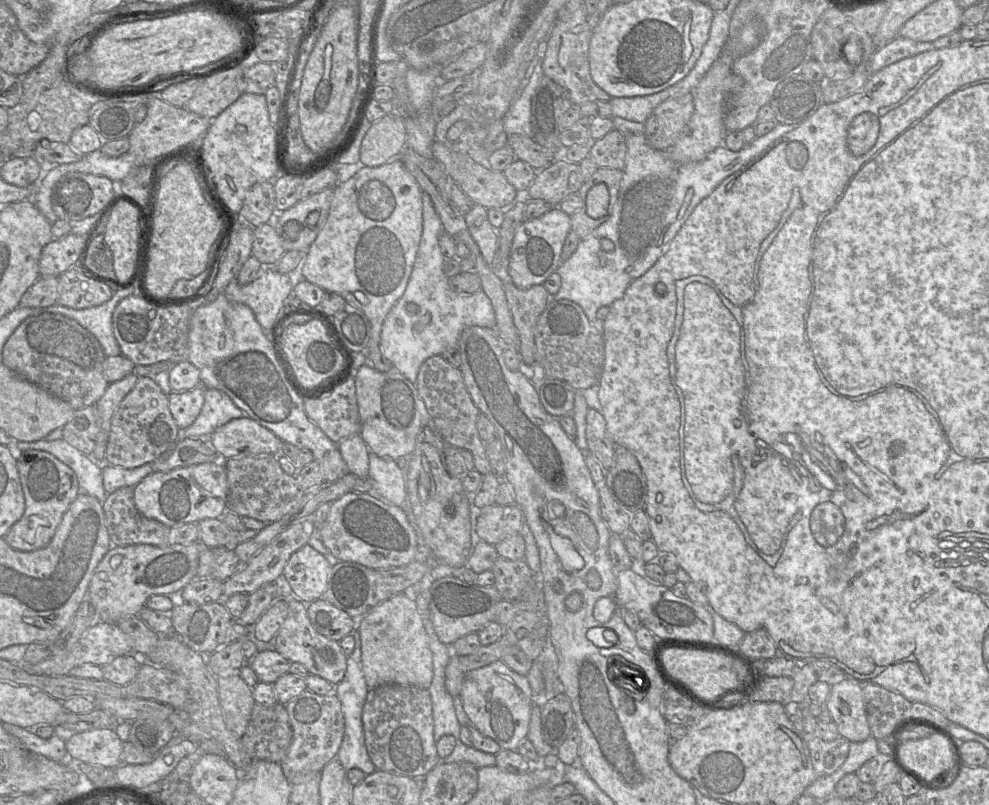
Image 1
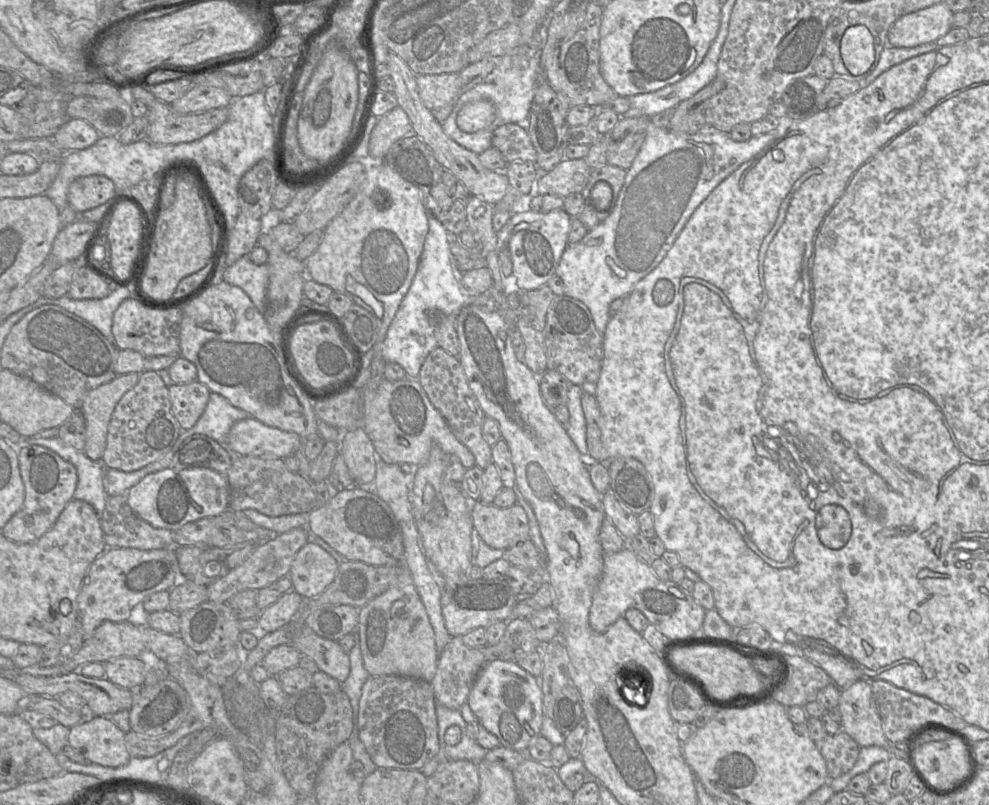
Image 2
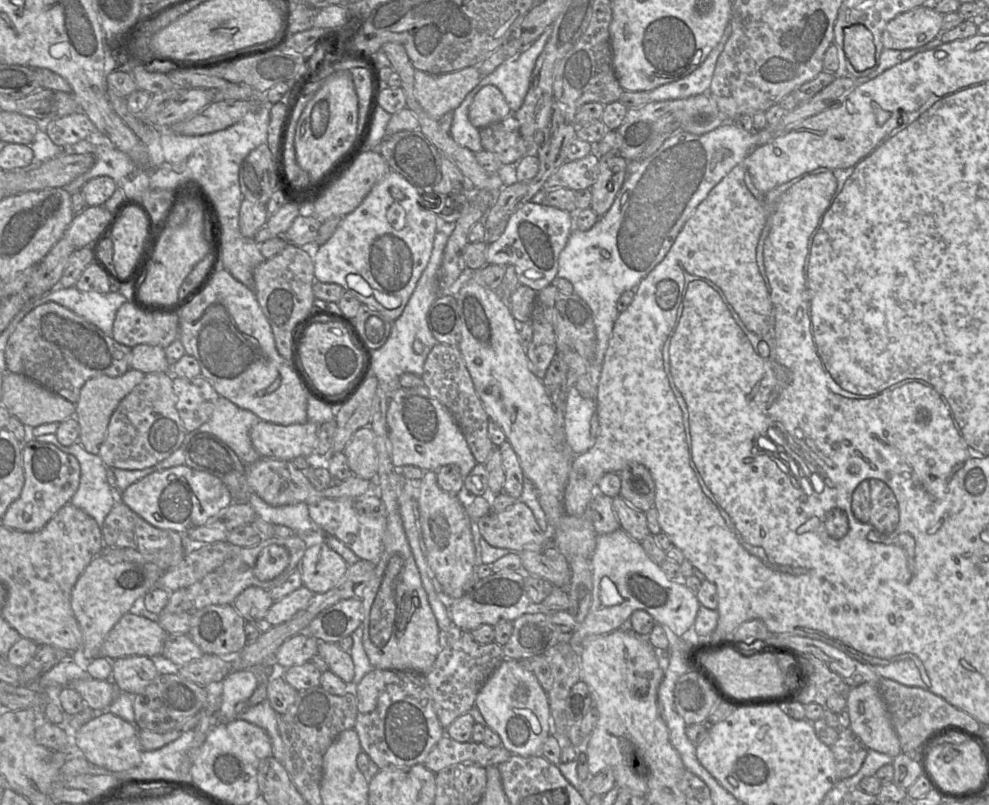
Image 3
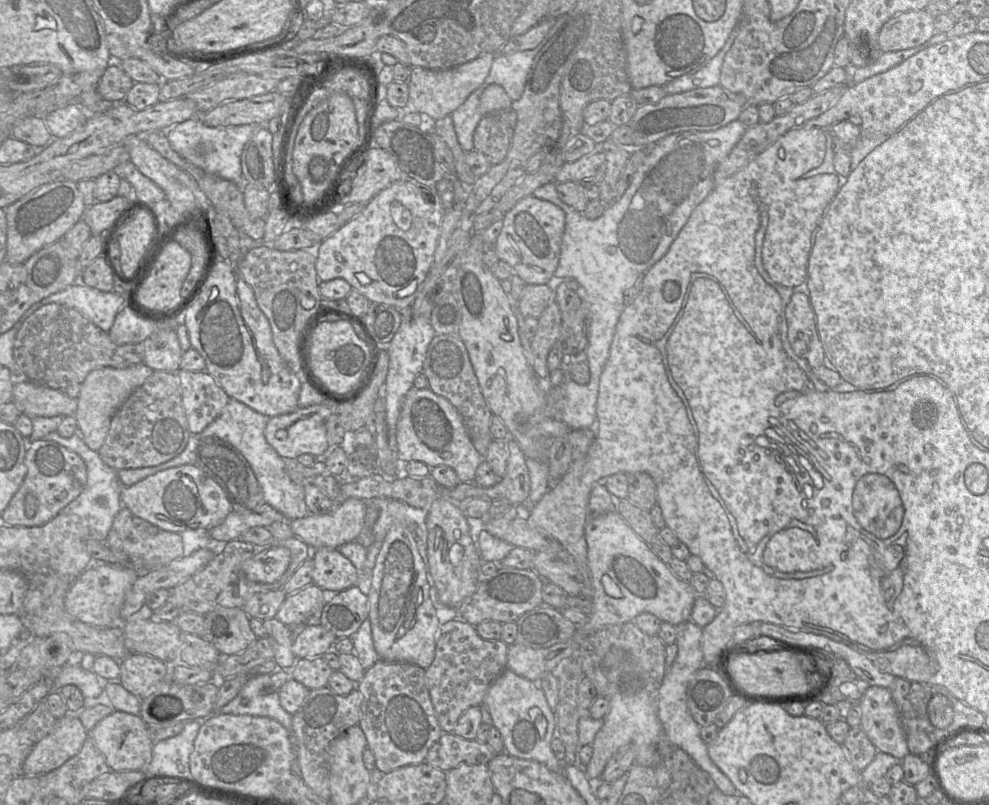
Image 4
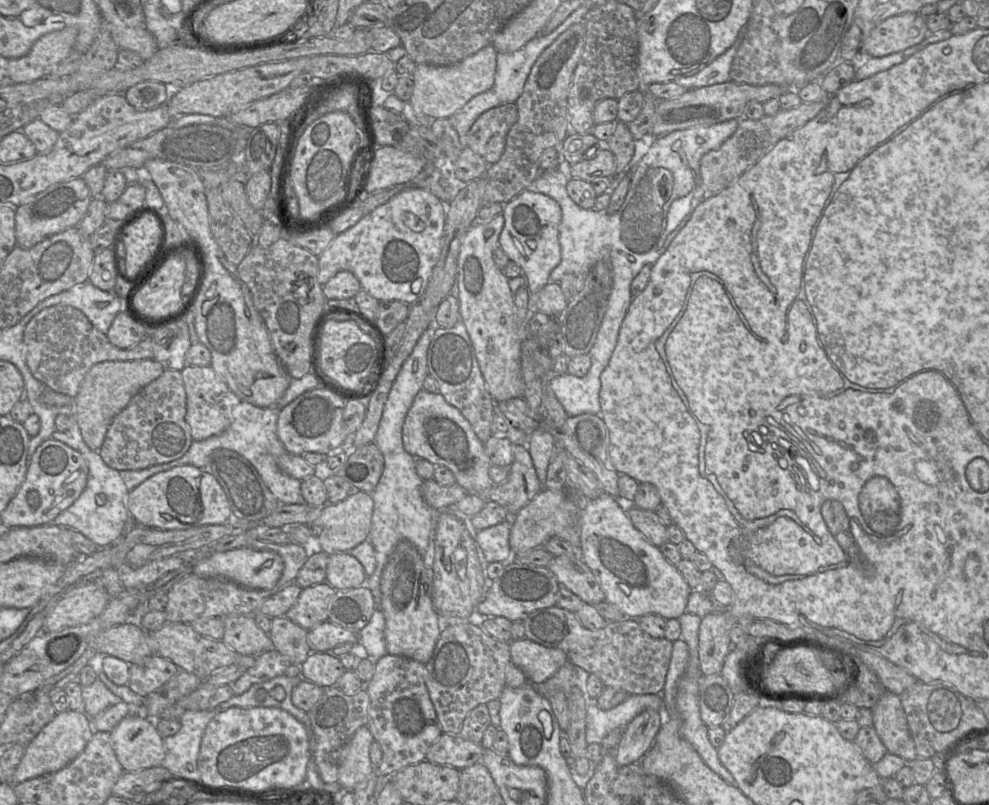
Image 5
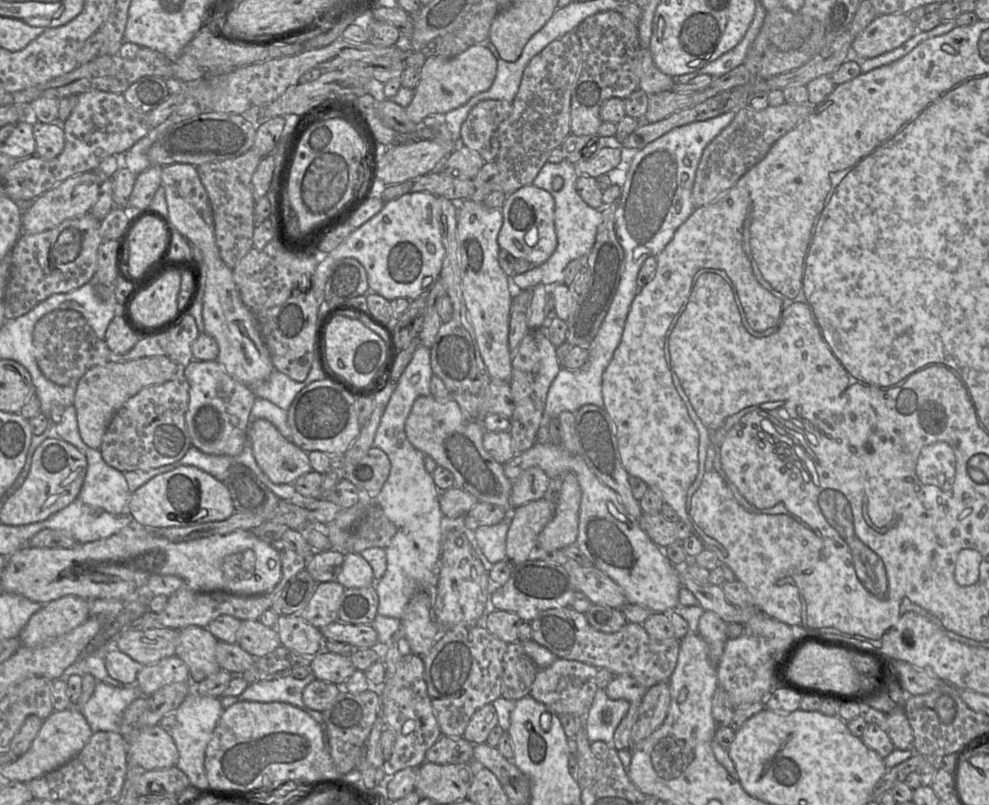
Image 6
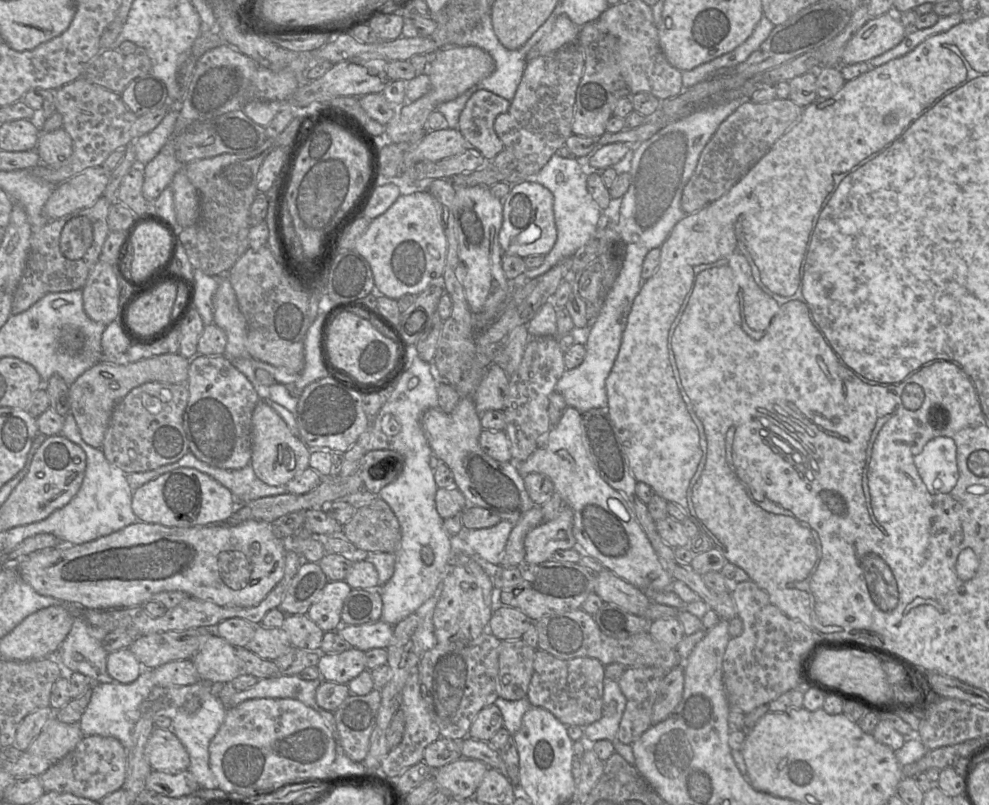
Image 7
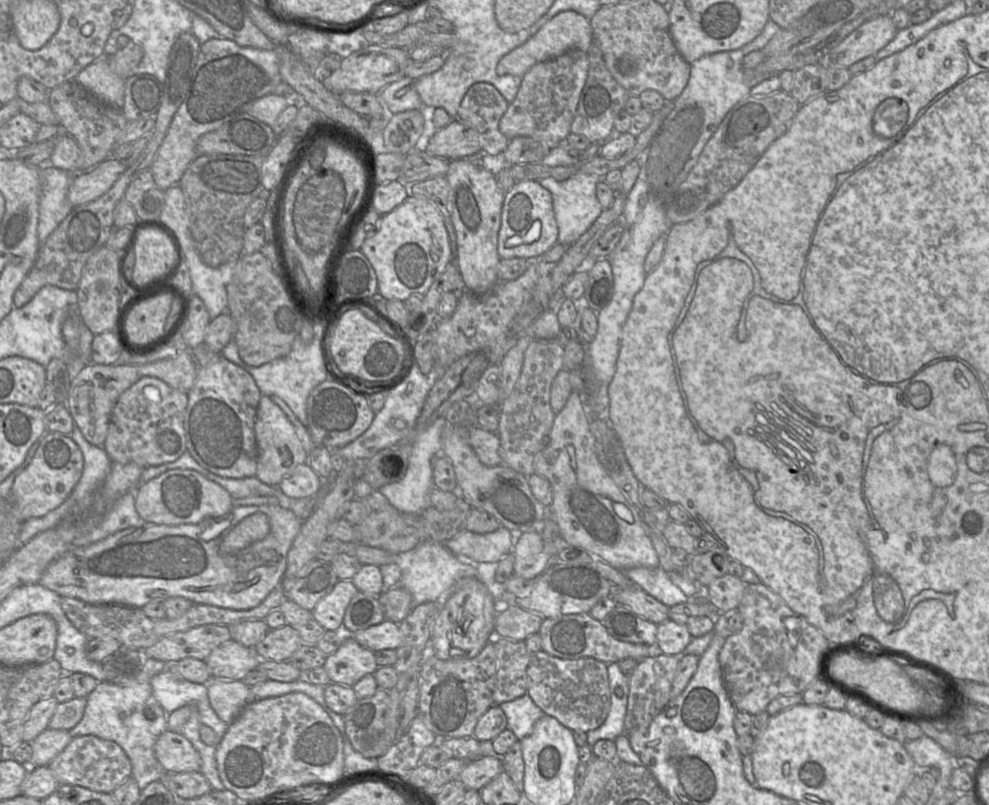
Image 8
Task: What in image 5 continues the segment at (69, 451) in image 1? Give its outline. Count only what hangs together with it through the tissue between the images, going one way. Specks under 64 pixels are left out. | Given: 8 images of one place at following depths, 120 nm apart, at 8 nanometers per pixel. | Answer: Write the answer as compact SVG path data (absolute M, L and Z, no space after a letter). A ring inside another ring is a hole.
M75 414L66 416L70 416L69 429L65 432L54 431L51 439L68 445L83 456L88 466L87 484L76 501L58 514L49 524L80 532L94 542L98 548L107 547L120 540L126 530L131 530L133 527L138 526L132 520L126 507L126 497L129 491L120 472L107 466L102 460L99 451L93 451L85 444ZM100 493L105 494L107 497L106 503L102 506L99 506L95 499L96 495Z

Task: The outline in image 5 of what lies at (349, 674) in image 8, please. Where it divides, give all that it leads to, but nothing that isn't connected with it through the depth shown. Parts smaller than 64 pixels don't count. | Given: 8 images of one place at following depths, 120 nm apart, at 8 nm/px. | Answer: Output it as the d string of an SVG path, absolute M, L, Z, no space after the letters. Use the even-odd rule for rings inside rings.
M332 650L311 652L300 664L302 678L322 688L336 686L346 669Z

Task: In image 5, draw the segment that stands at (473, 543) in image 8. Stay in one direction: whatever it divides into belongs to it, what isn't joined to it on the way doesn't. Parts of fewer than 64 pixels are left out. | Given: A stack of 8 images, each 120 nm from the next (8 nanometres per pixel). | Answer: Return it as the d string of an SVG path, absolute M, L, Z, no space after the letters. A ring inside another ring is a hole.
M511 518L477 532L477 542L488 563L506 563L512 558L509 545Z

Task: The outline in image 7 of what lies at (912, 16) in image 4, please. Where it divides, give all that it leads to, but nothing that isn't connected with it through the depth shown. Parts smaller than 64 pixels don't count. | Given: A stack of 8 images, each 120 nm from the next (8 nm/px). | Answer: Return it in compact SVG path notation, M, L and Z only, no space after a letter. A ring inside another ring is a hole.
M894 11L870 18L849 40L841 64L868 62L897 46L906 36L906 28Z

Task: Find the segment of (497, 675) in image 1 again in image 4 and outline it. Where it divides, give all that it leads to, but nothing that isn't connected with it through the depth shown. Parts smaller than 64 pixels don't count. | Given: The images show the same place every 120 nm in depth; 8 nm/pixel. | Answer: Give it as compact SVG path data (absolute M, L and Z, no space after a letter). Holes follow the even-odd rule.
M505 669L489 687L482 705L487 707L493 720L493 726L502 736L504 752L520 759L540 762L555 773L563 773L563 763L556 758L551 748L551 741L553 737L557 736L555 714L549 707L538 682L528 680L509 669Z

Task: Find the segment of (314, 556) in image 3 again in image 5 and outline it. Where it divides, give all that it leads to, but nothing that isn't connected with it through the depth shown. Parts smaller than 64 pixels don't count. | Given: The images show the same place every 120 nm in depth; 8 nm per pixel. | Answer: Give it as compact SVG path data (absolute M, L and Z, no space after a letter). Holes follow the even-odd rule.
M351 554L329 555L326 568L326 582L337 590L363 586L367 576L362 564Z

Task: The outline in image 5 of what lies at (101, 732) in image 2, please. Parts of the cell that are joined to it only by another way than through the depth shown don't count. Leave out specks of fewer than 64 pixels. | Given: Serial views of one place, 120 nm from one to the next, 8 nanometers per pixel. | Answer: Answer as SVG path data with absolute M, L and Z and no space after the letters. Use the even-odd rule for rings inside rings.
M134 711L123 718L110 734L114 752L124 772L161 766L166 756L164 738L158 732L155 721L144 715L142 711Z

